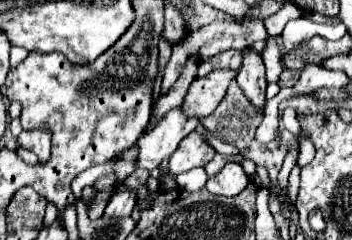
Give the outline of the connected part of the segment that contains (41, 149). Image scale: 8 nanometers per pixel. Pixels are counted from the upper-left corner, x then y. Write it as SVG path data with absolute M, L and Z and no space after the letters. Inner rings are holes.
M31 130L31 132L21 132L21 136L17 138L21 148L31 150L33 154L37 154L39 162L47 162L49 160L49 148L51 148L51 136L45 130Z

